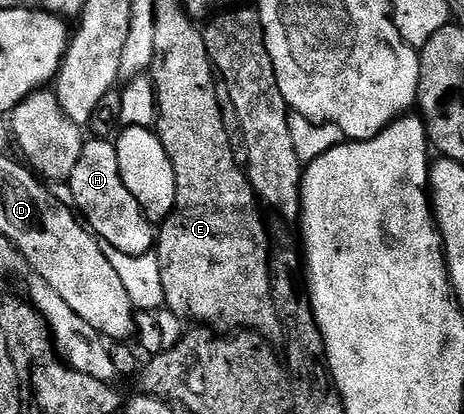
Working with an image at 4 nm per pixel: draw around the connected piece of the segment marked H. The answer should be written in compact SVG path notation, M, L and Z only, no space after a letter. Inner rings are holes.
M95 137L83 141L80 160L76 160L76 168L72 168L68 185L77 213L105 245L124 252L124 256L144 256L155 249L155 223L147 220L140 204L136 204L136 196L128 192L120 176L118 148L113 141Z

